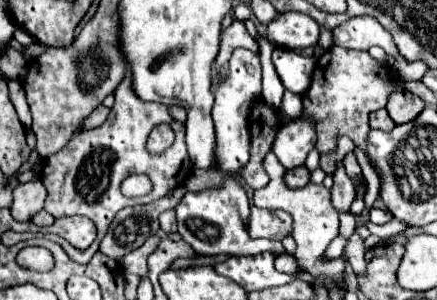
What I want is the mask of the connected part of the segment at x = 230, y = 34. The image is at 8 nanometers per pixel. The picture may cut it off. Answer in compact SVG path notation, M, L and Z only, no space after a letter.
M237 19L231 23L231 27L225 31L225 37L221 39L221 49L219 49L219 55L217 55L215 71L219 71L219 67L223 67L227 63L227 57L231 55L231 51L235 47L245 47L245 49L249 49L253 53L259 53L257 43L253 41L253 37L245 29L245 25L241 21L237 21Z

